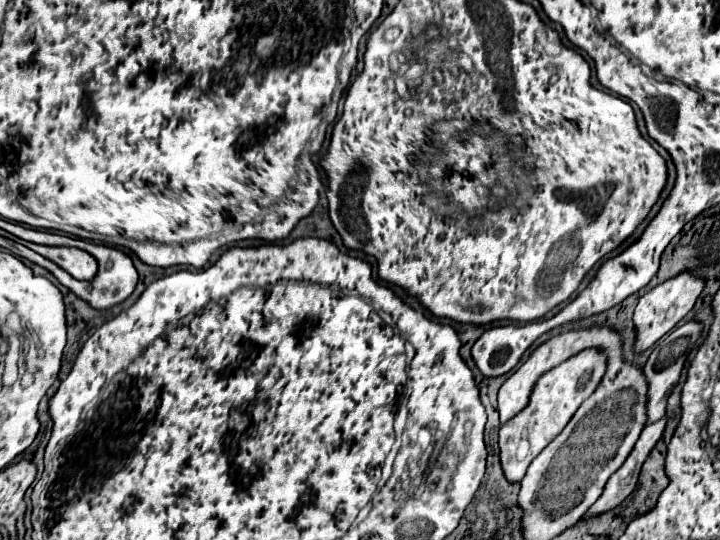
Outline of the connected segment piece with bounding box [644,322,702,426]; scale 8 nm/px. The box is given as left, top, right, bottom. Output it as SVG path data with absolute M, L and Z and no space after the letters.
M686 322L686 324L678 326L678 328L674 328L672 332L668 332L666 336L662 336L658 340L658 344L654 346L654 350L652 350L652 354L650 354L650 358L648 358L646 366L644 366L644 374L646 374L646 382L648 382L646 426L664 416L666 400L668 400L674 384L678 382L678 378L682 374L682 368L684 368L684 362L686 362L686 356L692 350L692 346L696 344L696 340L700 338L700 332L702 332L702 326L698 322Z

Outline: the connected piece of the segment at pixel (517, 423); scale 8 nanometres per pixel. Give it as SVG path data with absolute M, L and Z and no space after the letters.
M584 350L546 372L534 386L528 406L500 428L500 464L508 482L520 482L530 462L568 424L578 406L594 392L606 370L606 358L598 350Z

